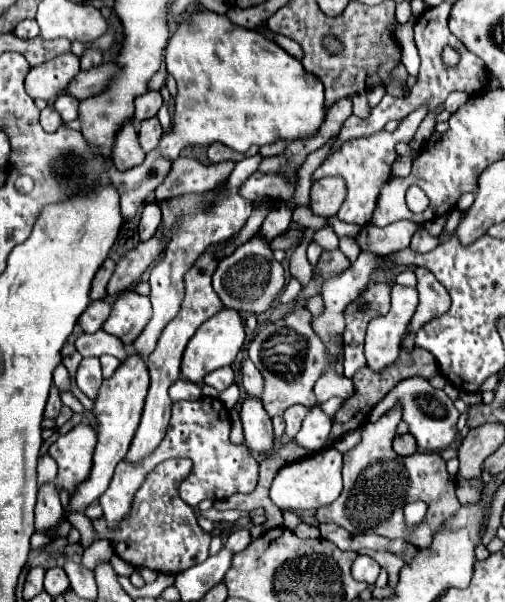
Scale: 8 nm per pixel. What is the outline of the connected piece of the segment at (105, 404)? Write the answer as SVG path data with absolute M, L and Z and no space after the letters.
M131 352L121 362L121 366L115 370L115 374L111 378L103 380L103 386L101 386L97 400L95 400L95 406L93 406L93 414L99 420L97 448L93 454L93 470L91 470L89 480L85 480L77 488L77 492L71 496L69 508L65 510L65 514L69 510L75 510L75 512L85 510L91 502L95 502L107 490L107 486L113 478L113 470L125 458L125 454L131 446L131 440L137 432L137 426L141 422L143 404L145 404L145 398L149 392L149 382L151 382L151 378L149 378L149 368L147 368L147 358L137 354L137 352Z

